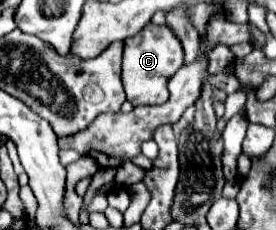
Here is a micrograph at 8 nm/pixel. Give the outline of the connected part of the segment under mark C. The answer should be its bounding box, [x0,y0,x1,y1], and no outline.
[121,24,183,106]

